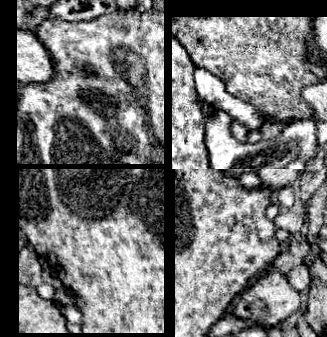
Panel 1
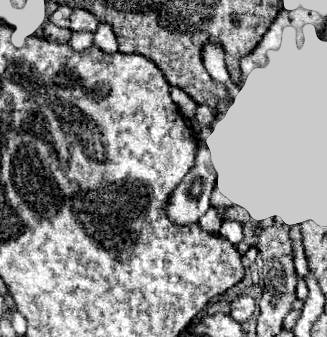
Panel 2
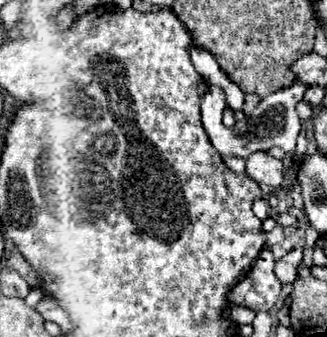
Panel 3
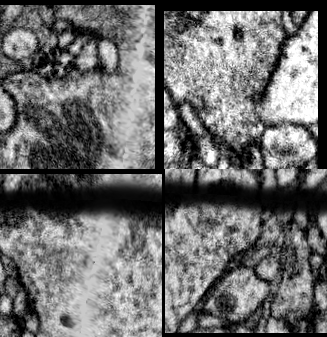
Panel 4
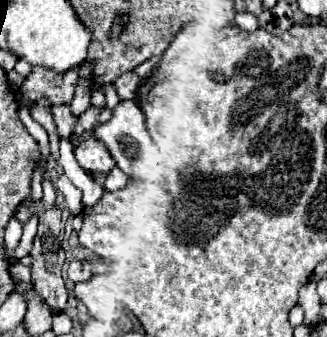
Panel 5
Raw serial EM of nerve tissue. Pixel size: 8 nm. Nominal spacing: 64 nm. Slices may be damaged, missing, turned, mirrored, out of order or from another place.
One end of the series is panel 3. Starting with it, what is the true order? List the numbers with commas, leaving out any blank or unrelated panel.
3, 1, 4, 5, 2

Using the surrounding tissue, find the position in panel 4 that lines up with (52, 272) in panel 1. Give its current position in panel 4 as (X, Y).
(18, 281)

